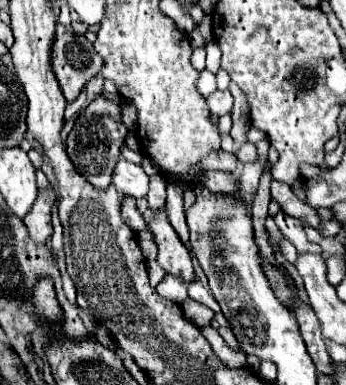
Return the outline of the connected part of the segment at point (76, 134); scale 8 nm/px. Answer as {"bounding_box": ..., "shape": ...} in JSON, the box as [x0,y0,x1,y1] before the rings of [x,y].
{"bounding_box":[67,97,127,189],"shape":[[[97,97],[87,109],[77,117],[73,131],[67,137],[67,153],[75,169],[97,189],[107,189],[111,185],[111,173],[119,159],[121,145],[125,141],[127,127],[121,123],[121,107]]]}

